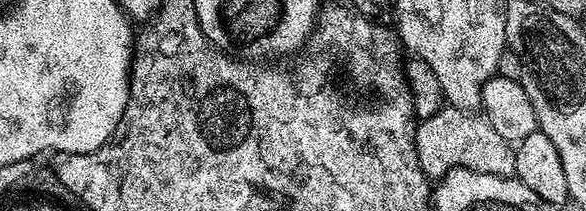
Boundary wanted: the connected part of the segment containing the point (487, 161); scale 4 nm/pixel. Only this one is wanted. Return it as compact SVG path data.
M448 105L439 113L420 120L417 128L417 156L430 180L440 181L451 169L462 167L479 173L512 176L516 172L515 147L508 143L480 114Z

